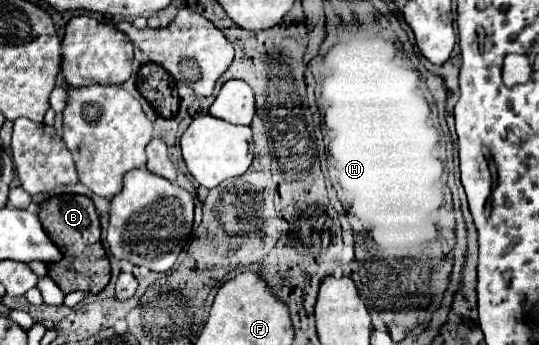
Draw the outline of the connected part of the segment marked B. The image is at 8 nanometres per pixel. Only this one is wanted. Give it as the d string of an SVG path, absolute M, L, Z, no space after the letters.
M58 194L50 196L40 204L38 218L48 234L48 238L60 250L60 260L46 264L48 276L58 284L58 288L68 294L74 290L100 292L110 280L110 264L106 250L100 242L100 220L94 202L80 194Z

